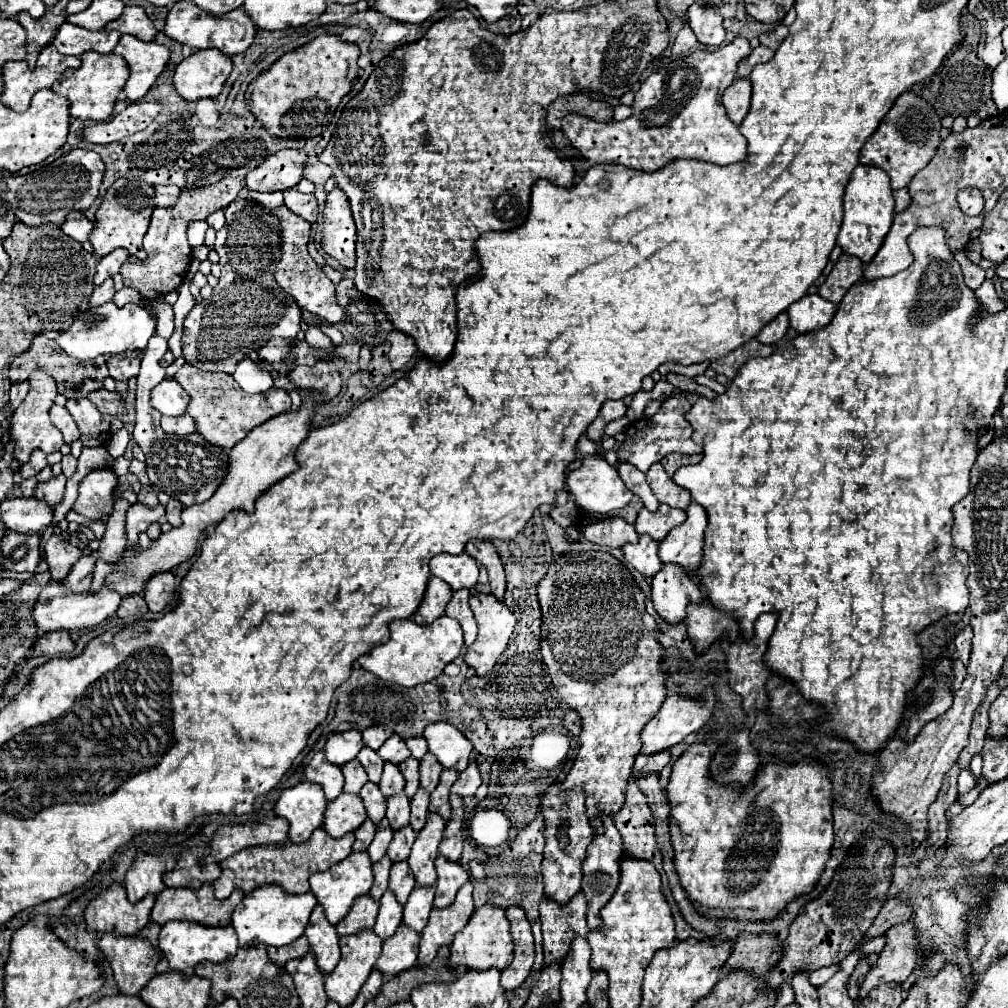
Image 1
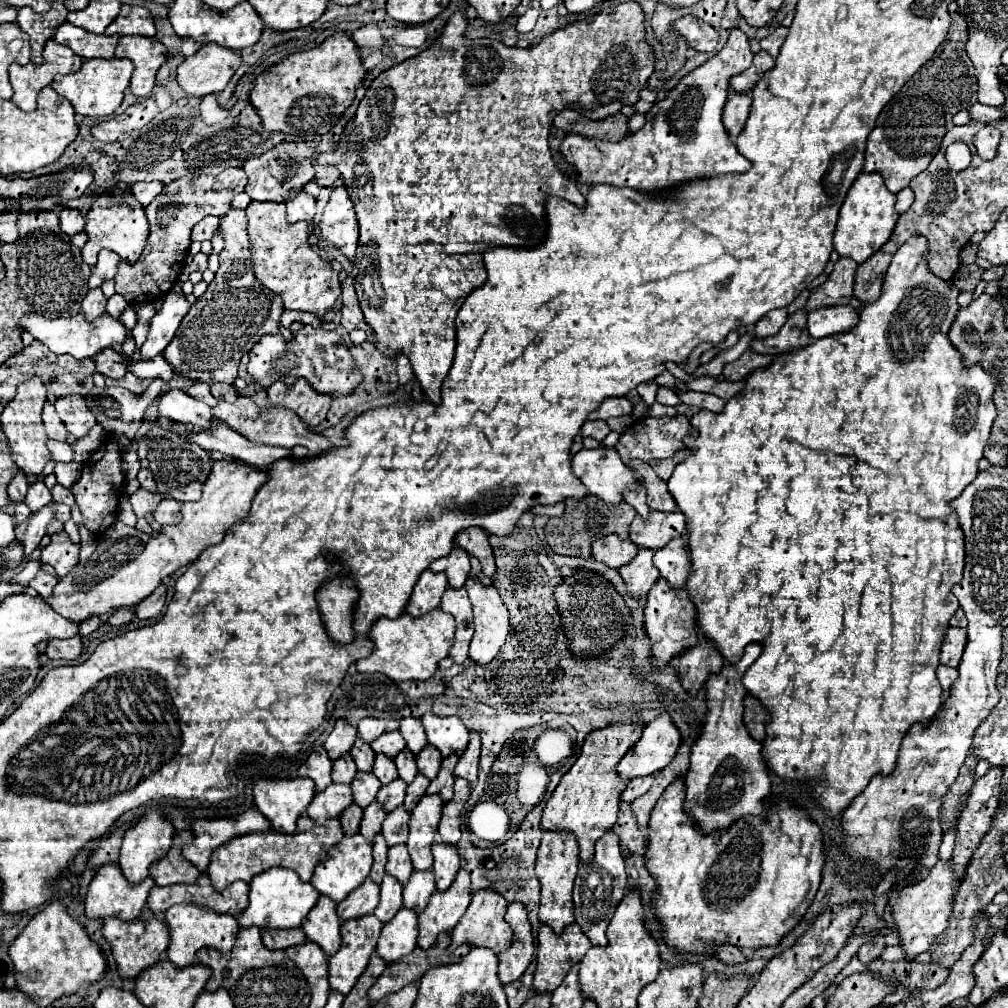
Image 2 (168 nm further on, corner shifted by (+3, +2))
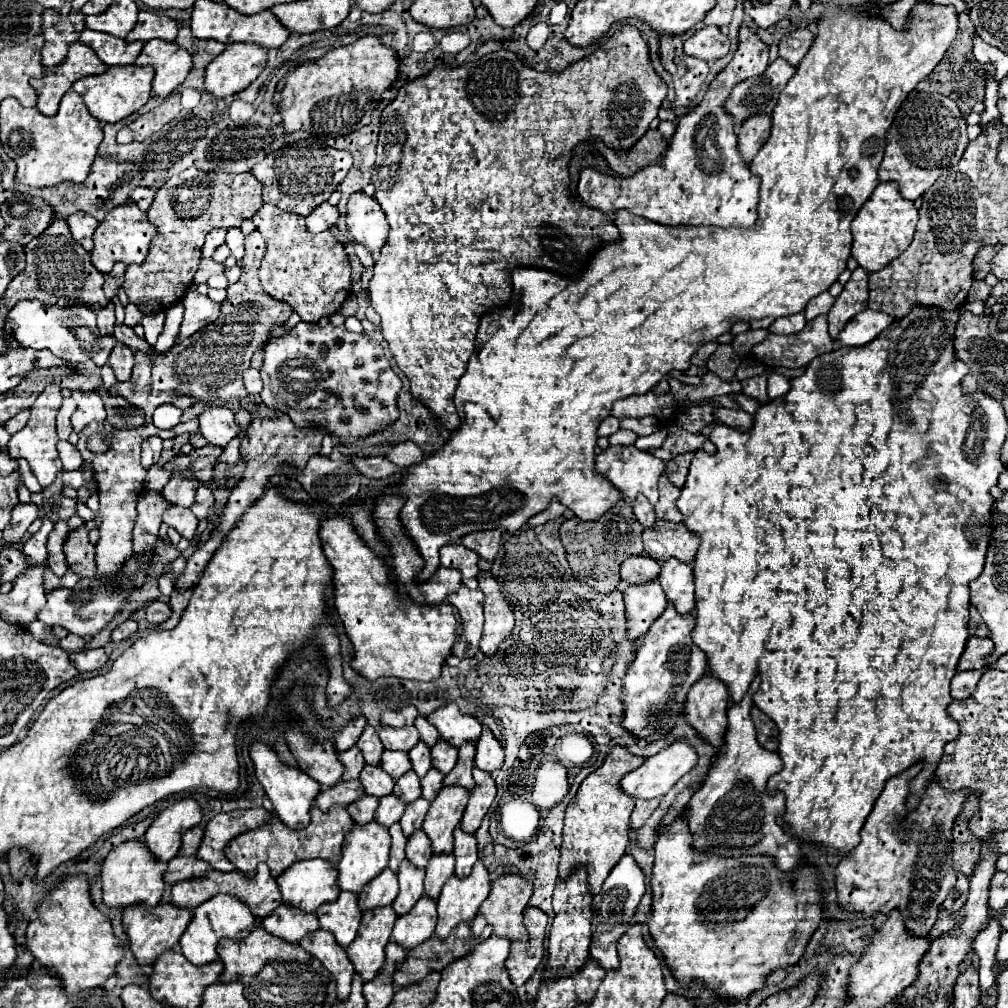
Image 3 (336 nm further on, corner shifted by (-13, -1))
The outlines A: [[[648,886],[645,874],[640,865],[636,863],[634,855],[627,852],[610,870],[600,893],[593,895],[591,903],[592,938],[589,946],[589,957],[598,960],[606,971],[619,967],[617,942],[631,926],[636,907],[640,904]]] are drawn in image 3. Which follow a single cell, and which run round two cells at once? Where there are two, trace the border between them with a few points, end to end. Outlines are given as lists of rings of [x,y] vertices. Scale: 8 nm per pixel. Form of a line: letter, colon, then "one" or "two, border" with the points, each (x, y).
A: one

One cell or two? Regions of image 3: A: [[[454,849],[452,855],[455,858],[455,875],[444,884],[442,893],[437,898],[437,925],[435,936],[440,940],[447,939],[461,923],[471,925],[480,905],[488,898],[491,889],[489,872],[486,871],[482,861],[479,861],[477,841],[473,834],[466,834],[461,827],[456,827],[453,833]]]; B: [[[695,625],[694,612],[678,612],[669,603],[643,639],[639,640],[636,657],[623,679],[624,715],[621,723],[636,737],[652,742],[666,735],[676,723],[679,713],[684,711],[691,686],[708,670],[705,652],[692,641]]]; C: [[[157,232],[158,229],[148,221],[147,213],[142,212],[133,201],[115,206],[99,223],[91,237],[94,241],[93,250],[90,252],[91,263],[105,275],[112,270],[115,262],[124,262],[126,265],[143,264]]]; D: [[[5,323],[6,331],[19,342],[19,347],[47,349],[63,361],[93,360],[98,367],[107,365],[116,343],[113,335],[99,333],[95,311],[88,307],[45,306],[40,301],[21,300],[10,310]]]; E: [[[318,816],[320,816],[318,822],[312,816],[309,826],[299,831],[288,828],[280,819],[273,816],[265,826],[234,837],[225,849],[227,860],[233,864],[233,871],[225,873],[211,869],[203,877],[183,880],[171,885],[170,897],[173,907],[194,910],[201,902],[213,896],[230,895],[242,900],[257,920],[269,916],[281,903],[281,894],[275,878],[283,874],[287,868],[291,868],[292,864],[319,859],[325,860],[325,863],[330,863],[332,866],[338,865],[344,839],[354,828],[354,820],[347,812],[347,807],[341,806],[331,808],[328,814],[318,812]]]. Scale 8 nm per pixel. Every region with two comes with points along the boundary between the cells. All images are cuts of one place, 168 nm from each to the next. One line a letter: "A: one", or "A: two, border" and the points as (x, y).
A: two, border (478, 861), (471, 867), (470, 873), (465, 877), (460, 878), (455, 874)
B: one
C: one
D: one
E: two, border (234, 868), (246, 876), (252, 876), (256, 867), (264, 862), (274, 879)

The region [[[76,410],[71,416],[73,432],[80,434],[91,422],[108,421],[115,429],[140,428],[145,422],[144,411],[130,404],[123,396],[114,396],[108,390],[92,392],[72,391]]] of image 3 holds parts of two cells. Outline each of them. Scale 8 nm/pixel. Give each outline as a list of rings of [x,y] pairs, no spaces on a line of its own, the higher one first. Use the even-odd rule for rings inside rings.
[[[99,390],[98,395],[104,404],[107,421],[115,429],[140,428],[145,422],[144,411],[130,404],[123,396],[114,396],[108,390]]]
[[[72,391],[71,395],[76,405],[76,410],[71,416],[73,432],[79,435],[91,422],[102,425],[107,420],[106,409],[98,391]]]

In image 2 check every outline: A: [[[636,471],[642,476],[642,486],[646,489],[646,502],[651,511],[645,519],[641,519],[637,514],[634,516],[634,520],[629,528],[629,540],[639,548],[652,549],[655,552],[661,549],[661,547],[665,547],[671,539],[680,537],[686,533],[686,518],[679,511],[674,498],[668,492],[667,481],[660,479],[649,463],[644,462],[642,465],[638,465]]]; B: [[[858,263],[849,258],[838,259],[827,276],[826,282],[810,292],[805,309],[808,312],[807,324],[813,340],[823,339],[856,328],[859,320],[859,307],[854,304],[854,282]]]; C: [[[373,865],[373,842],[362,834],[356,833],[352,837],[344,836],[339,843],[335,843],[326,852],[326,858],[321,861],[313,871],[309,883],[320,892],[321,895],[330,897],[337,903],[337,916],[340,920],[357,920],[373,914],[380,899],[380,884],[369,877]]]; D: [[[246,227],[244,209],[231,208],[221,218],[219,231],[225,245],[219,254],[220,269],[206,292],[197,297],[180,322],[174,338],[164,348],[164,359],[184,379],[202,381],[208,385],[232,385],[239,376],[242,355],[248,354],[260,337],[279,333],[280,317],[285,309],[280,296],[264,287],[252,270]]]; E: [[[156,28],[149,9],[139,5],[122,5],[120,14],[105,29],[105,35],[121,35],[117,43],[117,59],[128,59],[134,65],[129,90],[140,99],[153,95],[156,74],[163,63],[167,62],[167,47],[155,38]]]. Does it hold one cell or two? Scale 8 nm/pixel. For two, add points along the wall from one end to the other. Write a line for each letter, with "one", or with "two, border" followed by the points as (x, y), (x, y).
A: two, border (651, 510), (665, 511), (678, 511)
B: two, border (853, 304), (820, 307), (808, 312)
C: two, border (368, 877), (352, 890), (337, 904)
D: one
E: two, border (121, 36), (125, 34), (140, 34), (154, 38)

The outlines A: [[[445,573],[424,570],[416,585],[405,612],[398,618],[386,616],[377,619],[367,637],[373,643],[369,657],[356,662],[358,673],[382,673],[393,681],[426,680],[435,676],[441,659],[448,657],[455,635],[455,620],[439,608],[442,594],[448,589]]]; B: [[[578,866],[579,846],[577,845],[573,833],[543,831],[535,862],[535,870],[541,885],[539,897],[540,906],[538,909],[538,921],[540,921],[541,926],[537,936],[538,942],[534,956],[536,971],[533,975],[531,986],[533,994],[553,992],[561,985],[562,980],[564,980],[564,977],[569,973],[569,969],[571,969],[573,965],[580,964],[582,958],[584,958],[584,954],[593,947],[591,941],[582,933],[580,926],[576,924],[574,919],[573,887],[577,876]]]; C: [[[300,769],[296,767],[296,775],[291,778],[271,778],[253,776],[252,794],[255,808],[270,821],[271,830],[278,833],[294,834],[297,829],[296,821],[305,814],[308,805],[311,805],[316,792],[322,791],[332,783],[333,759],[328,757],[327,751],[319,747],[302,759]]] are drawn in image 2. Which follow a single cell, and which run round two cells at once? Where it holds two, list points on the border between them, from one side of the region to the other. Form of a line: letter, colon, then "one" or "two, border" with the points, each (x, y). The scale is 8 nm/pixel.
A: two, border (438, 608), (432, 608), (419, 616), (413, 616), (404, 612)
B: two, border (574, 922), (569, 924), (560, 933), (556, 933), (545, 923), (541, 924)
C: two, border (296, 775), (309, 778), (314, 783), (314, 788), (317, 791)

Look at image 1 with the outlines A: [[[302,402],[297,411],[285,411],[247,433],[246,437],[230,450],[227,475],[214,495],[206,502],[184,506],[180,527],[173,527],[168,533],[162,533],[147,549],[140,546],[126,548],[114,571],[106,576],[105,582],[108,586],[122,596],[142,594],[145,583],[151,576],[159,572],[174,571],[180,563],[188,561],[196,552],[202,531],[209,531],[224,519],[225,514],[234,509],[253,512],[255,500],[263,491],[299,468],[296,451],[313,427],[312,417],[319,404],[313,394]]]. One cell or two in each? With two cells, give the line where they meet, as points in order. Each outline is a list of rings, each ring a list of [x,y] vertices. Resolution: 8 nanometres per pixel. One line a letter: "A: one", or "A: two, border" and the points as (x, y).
A: one

